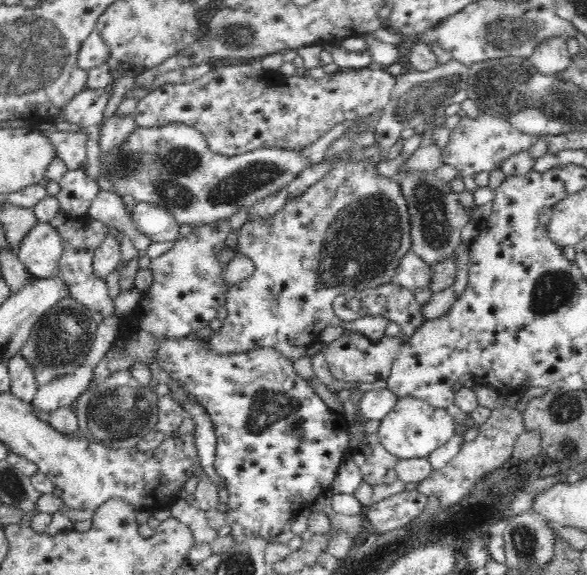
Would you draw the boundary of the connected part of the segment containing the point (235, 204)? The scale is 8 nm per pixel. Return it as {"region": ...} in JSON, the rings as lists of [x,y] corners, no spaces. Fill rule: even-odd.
{"region":[[[185,124],[159,125],[158,127],[136,127],[135,132],[120,148],[119,153],[101,153],[100,162],[101,173],[108,173],[108,179],[110,179],[110,181],[114,184],[117,195],[133,195],[135,202],[151,203],[164,207],[171,215],[173,215],[173,217],[175,217],[177,222],[179,222],[179,225],[186,223],[187,225],[191,225],[193,228],[200,225],[216,224],[219,220],[226,220],[235,212],[239,211],[241,207],[251,209],[258,201],[261,201],[261,198],[277,193],[279,189],[287,187],[305,168],[313,165],[313,163],[309,161],[309,158],[305,158],[305,156],[301,154],[301,151],[295,152],[294,150],[280,148],[262,148],[248,153],[238,154],[234,157],[221,156],[210,150],[205,137],[197,129]]]}

